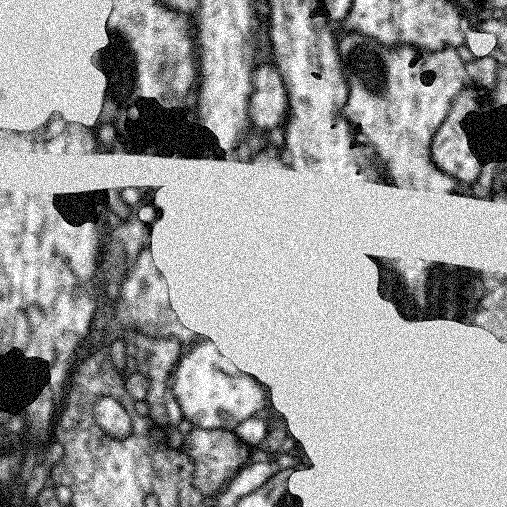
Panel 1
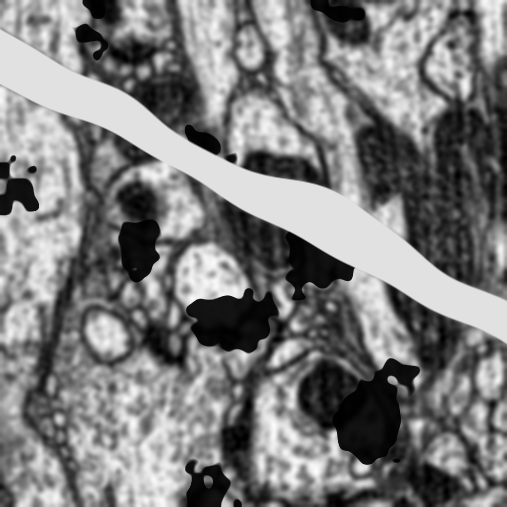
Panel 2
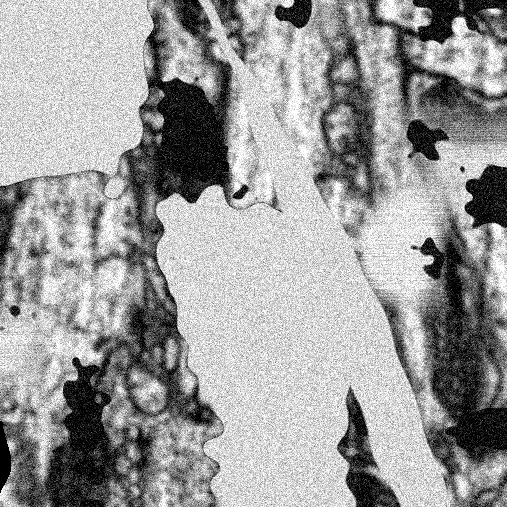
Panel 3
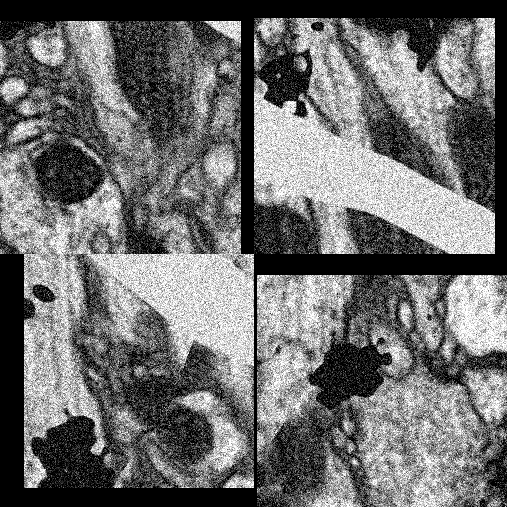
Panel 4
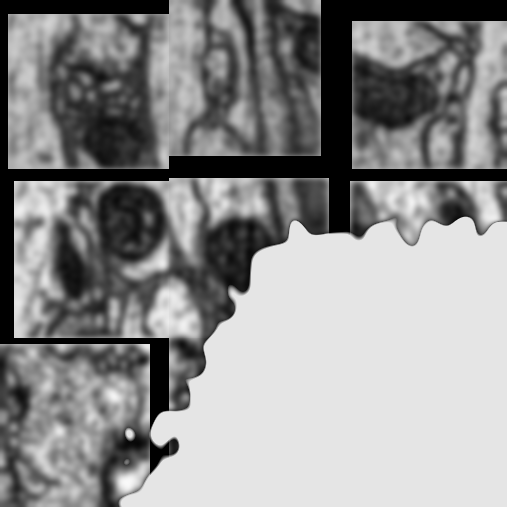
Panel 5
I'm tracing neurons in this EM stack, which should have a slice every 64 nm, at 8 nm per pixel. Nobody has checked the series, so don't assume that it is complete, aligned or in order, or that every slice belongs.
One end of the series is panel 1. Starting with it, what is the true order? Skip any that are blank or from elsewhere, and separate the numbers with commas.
1, 2, 4, 3, 5

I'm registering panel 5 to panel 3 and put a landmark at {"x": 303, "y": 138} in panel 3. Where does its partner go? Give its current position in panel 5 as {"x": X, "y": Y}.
{"x": 181, "y": 77}

